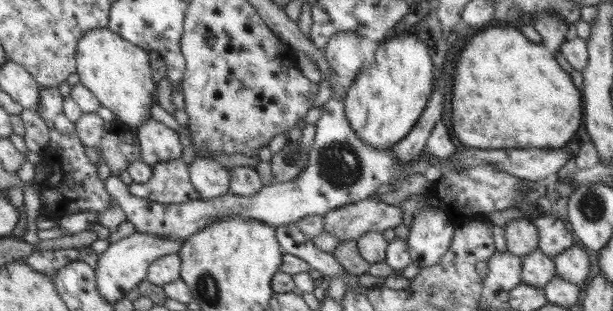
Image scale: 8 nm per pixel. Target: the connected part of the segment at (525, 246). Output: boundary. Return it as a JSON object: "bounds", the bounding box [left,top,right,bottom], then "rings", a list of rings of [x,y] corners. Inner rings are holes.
{"bounds":[504,218,539,258],"rings":[[[526,218],[512,220],[504,227],[507,251],[521,258],[539,250],[539,233],[532,221]]]}

